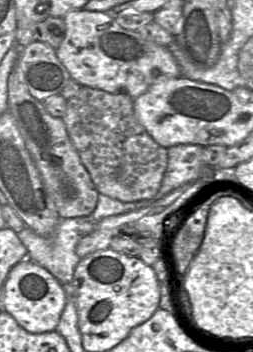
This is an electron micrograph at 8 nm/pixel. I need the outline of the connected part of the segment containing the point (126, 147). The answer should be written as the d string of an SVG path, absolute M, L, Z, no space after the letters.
M81 86L79 92L66 101L62 117L68 136L98 193L122 202L151 199L161 186L168 164L168 149L159 145L139 123L134 114L133 100L125 94Z

